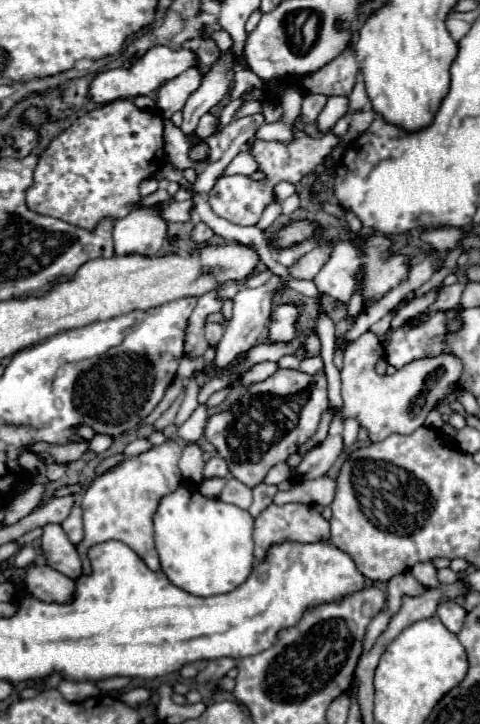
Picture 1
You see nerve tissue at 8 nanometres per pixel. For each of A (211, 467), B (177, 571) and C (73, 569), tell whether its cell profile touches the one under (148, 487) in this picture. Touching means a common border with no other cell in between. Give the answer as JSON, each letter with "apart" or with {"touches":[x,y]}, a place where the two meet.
{"A":"apart","B":{"touches":[153,531]},"C":{"touches":[80,559]}}

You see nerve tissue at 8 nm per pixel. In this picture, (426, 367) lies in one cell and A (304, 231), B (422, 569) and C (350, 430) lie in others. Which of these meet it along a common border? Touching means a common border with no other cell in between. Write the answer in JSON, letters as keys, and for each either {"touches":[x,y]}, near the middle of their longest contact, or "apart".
{"A":"apart","B":"apart","C":{"touches":[356,419]}}

